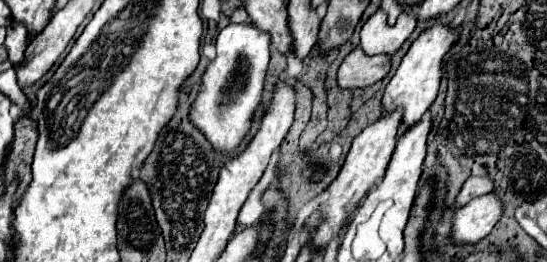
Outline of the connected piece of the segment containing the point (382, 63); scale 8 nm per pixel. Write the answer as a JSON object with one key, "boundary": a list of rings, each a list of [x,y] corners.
{"boundary":[[[359,46],[345,56],[345,60],[339,66],[337,82],[343,88],[355,90],[355,88],[367,88],[381,78],[387,76],[391,66],[391,58],[385,54],[379,56],[367,56]]]}

